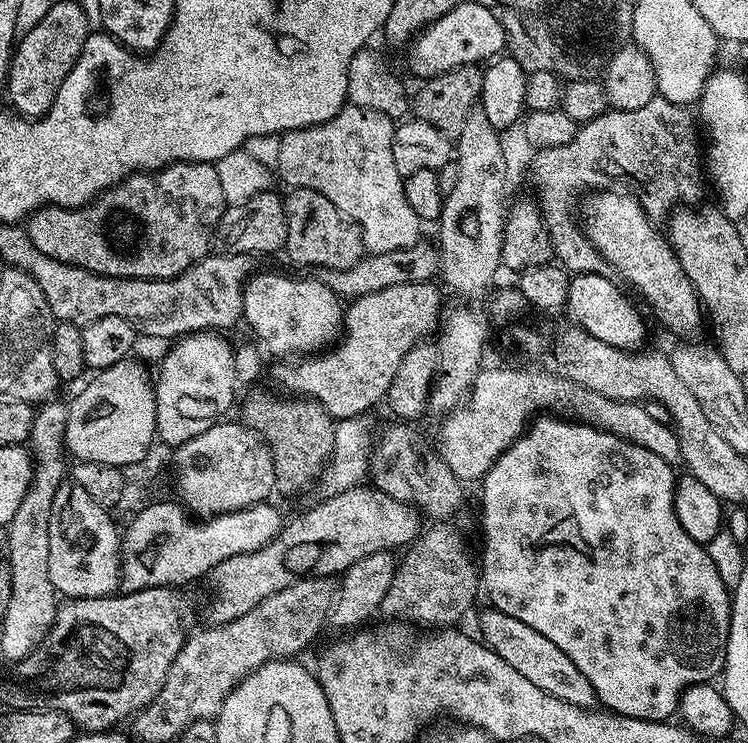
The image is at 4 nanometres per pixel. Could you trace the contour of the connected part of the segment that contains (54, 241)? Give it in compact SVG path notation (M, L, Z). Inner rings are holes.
M173 162L159 170L153 170L147 174L137 174L120 181L119 184L114 185L113 188L107 188L92 203L86 204L82 208L57 208L55 206L38 208L31 216L27 217L26 227L28 237L32 239L32 245L38 250L42 250L42 254L46 254L63 264L73 264L103 276L117 276L118 278L130 278L131 280L165 280L182 274L191 264L196 264L203 256L209 255L208 243L210 245L213 243L216 223L222 218L225 207L226 203L215 163Z

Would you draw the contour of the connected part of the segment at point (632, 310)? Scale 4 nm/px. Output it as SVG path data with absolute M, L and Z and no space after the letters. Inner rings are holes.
M581 272L573 275L568 281L568 303L566 312L573 316L575 323L594 338L598 338L612 346L636 350L641 347L644 340L644 320L640 312L624 297L624 292L612 280L607 280L607 275L598 272Z

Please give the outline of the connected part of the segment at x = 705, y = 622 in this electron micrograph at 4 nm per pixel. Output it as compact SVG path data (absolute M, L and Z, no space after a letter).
M544 414L539 418L533 419L528 427L524 429L523 434L496 459L494 466L490 466L490 470L483 476L482 483L479 485L479 487L481 486L480 508L484 511L482 588L483 591L484 588L488 591L487 603L491 607L497 608L502 614L510 614L510 618L518 618L518 622L526 622L526 626L534 626L534 630L538 630L538 634L546 634L546 638L550 638L550 642L554 642L554 646L558 646L558 650L562 650L562 654L566 654L566 658L570 658L570 662L574 662L574 666L578 666L578 670L582 670L582 674L586 676L586 682L590 682L590 686L596 691L597 701L600 701L607 708L607 711L615 712L618 716L629 716L630 718L638 718L639 720L671 721L677 715L680 706L680 695L691 684L702 684L711 681L723 673L724 659L726 658L726 642L728 641L728 631L730 630L730 618L732 617L732 598L729 585L722 582L722 578L718 574L714 562L710 562L707 547L694 542L694 538L690 538L690 534L686 534L686 530L682 530L682 522L678 522L676 511L674 510L674 494L676 493L678 476L677 473L672 473L675 472L673 465L667 464L665 460L658 458L658 454L646 450L640 444L632 443L631 439L623 436L615 436L612 432L603 432L600 428L595 428L587 422L577 422L575 419L572 419L573 421L559 420L556 416L559 415Z

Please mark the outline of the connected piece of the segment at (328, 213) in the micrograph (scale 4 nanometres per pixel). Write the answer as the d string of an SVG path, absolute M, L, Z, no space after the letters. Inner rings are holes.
M294 188L283 197L284 217L288 223L286 242L282 249L296 264L305 264L309 270L333 268L346 270L360 261L366 249L360 228L349 216L344 216L330 198L322 198L309 188Z

